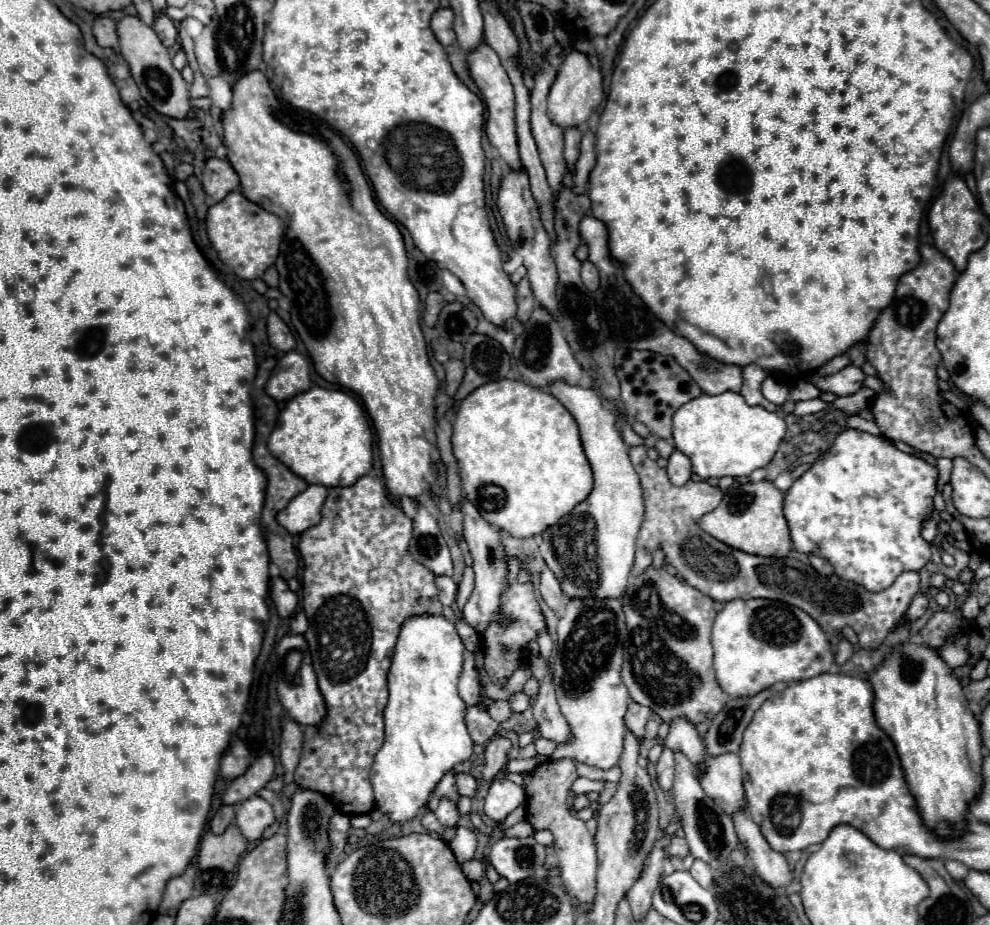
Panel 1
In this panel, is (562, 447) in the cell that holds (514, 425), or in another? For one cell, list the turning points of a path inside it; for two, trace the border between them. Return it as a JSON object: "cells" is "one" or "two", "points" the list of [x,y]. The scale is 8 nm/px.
{"cells":"one","points":[[537,453]]}

